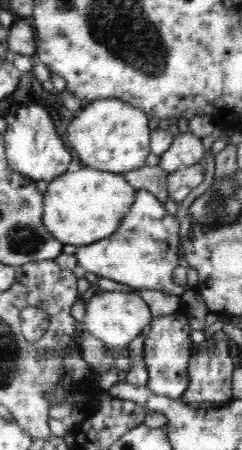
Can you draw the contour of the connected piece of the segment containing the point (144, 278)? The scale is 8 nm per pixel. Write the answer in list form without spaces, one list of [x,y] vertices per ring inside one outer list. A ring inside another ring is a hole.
[[[146,189],[136,191],[135,199],[118,228],[105,239],[77,247],[77,264],[98,277],[108,278],[128,285],[135,290],[160,290],[166,294],[180,296],[185,286],[173,280],[174,270],[179,266],[178,244],[180,244],[180,220],[168,213],[164,203]]]

